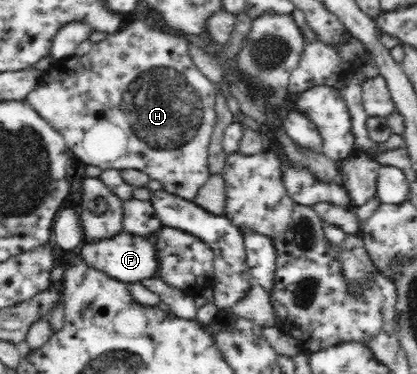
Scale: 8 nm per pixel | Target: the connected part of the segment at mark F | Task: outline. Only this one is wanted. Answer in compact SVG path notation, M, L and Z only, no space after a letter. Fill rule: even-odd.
M122 231L115 234L113 238L105 238L99 242L83 243L77 252L85 265L101 270L102 273L108 274L110 278L116 278L117 281L126 282L126 285L159 277L160 265L158 264L155 245L152 245L148 238L144 236Z

